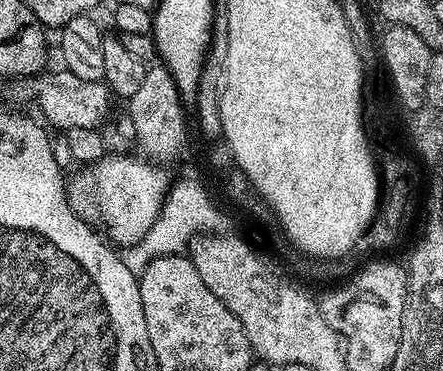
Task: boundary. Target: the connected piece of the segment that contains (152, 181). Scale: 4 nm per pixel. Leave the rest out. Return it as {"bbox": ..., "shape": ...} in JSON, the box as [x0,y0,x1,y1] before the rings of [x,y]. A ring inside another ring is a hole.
{"bbox":[72,152,168,244],"shape":[[[112,152],[95,158],[83,170],[86,170],[83,174],[75,176],[72,190],[73,193],[74,190],[78,193],[79,200],[86,202],[87,208],[102,221],[101,229],[115,243],[129,244],[141,241],[144,232],[154,223],[162,201],[166,198],[168,181],[166,182],[165,172],[142,158]]]}

